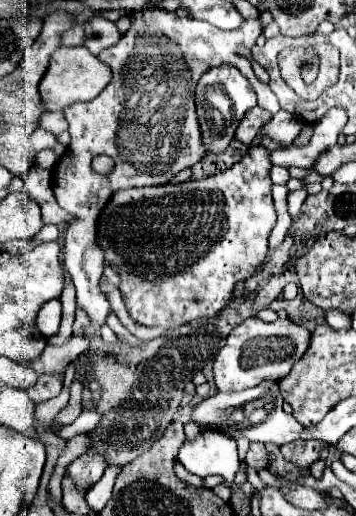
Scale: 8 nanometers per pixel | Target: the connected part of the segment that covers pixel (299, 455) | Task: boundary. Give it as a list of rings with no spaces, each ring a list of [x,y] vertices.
[[[296,441],[280,447],[282,455],[286,460],[299,466],[300,468],[309,468],[318,457],[320,451],[328,447],[322,441]]]

